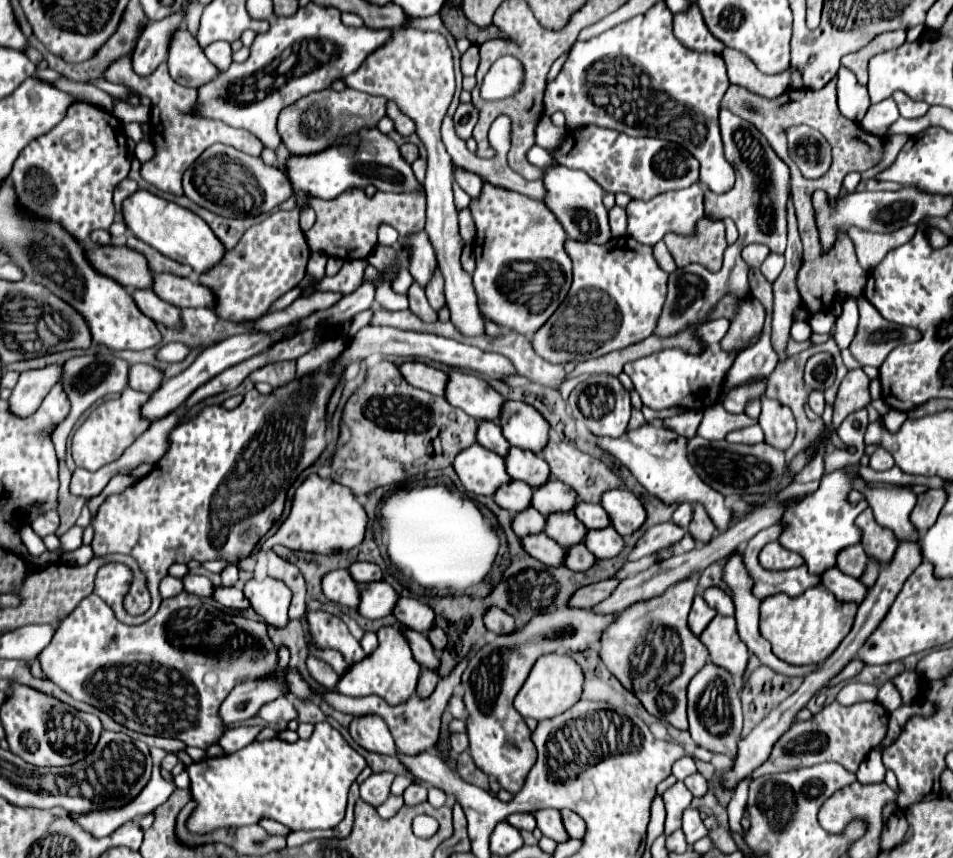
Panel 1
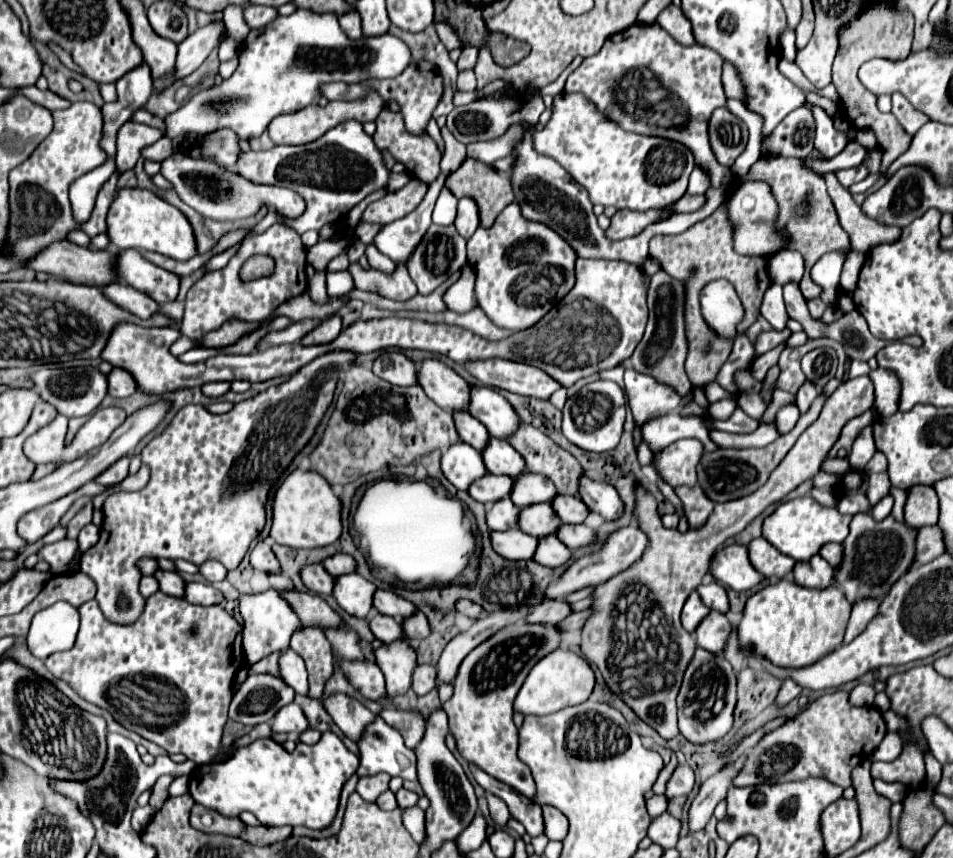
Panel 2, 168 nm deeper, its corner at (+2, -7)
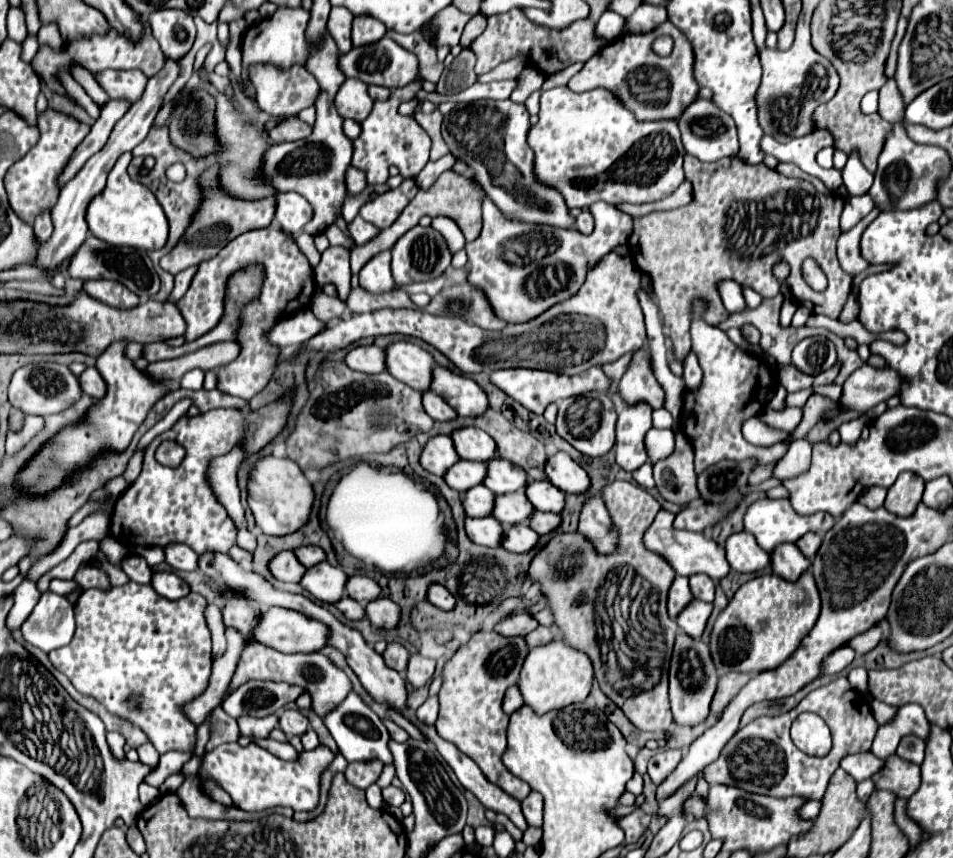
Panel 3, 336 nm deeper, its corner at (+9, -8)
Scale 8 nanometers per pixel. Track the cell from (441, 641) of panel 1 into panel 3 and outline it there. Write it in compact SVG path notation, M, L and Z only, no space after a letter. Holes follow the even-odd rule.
M379 597L371 603L365 603L365 617L375 627L393 629L399 621L399 615L401 615L401 609L387 597Z

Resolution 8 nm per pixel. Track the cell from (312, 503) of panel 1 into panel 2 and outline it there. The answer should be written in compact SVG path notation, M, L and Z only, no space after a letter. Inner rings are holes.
M294 470L276 490L276 498L272 504L274 524L270 536L276 544L288 548L324 548L340 540L342 536L342 500L332 492L330 484L322 480L314 470Z

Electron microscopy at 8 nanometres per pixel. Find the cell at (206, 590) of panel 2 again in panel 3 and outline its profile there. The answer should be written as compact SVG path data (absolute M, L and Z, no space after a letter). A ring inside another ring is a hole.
M153 571L151 575L151 583L149 583L161 597L165 599L179 599L179 597L185 597L189 593L189 585L179 579L175 573L171 571Z

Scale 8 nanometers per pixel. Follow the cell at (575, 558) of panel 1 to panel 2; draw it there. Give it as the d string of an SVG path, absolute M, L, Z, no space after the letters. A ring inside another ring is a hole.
M546 536L546 540L540 540L538 552L534 556L534 560L538 564L550 566L550 568L558 568L564 566L568 560L572 558L572 552L568 550L568 546L564 542L560 542L556 536Z

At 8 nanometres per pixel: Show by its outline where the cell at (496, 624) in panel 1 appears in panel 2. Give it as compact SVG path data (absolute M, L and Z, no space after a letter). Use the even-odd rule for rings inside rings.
M460 600L460 602L456 604L456 608L458 608L458 612L460 612L460 614L468 616L470 620L478 620L478 618L480 618L480 614L484 612L484 608L482 608L482 606L478 606L478 604L470 602L470 600Z

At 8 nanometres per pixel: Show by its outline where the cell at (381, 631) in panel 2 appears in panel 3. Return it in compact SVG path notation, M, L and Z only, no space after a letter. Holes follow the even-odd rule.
M341 597L337 603L333 603L347 619L363 619L363 613L365 613L365 609L363 609L363 605L361 603L357 603L355 599L351 599L351 597Z

